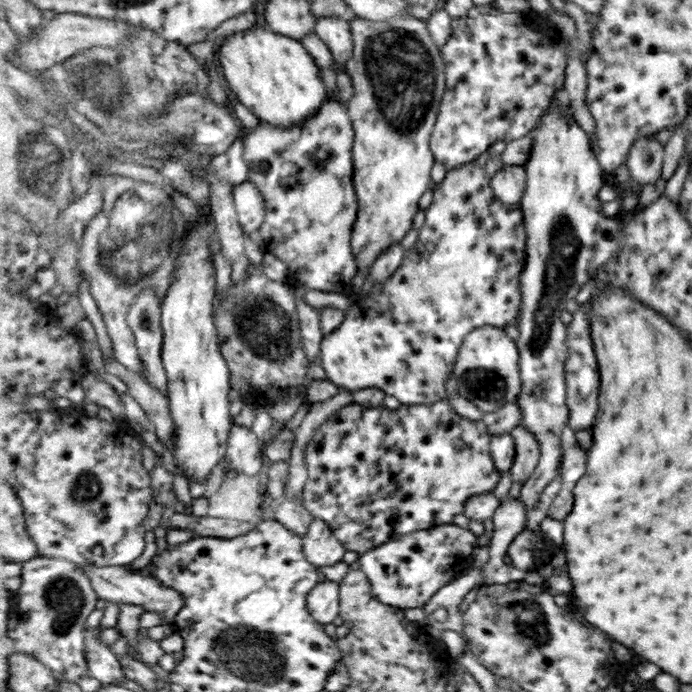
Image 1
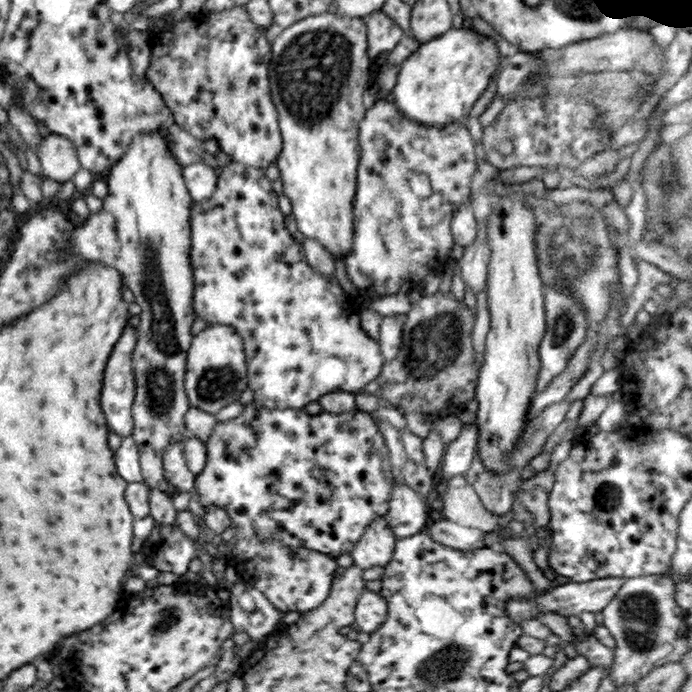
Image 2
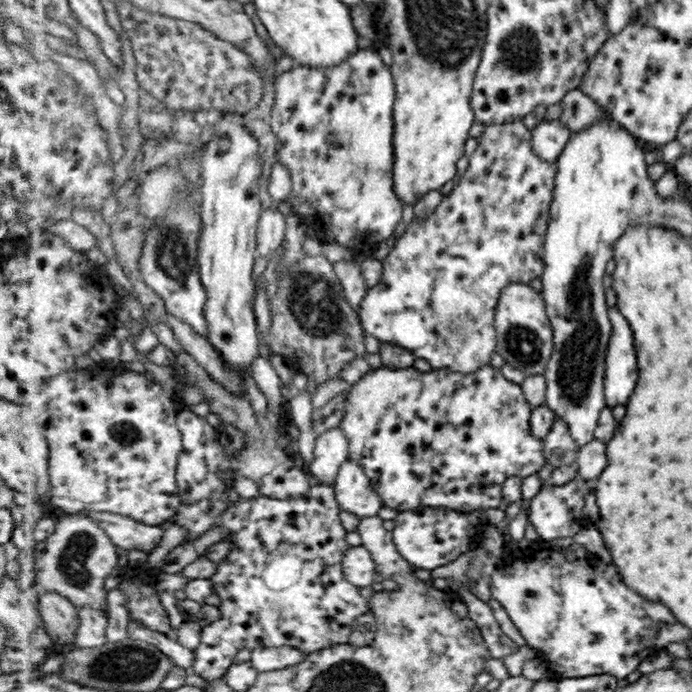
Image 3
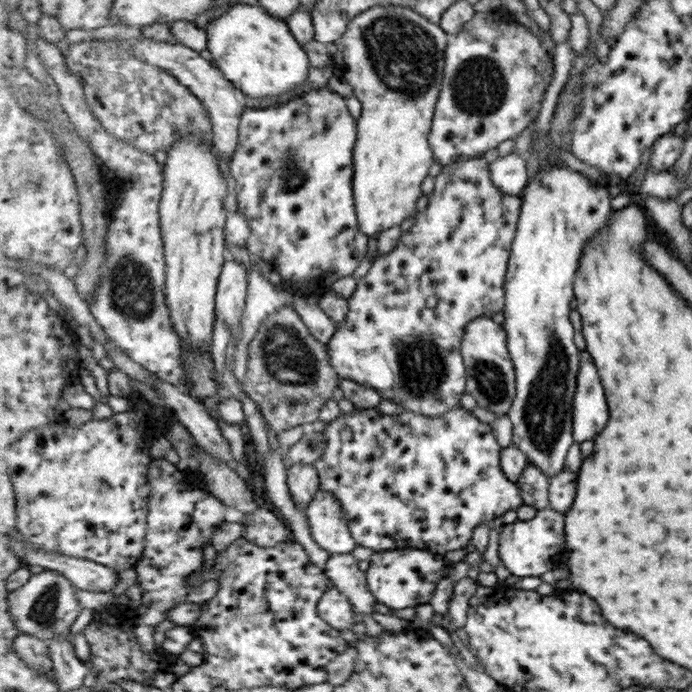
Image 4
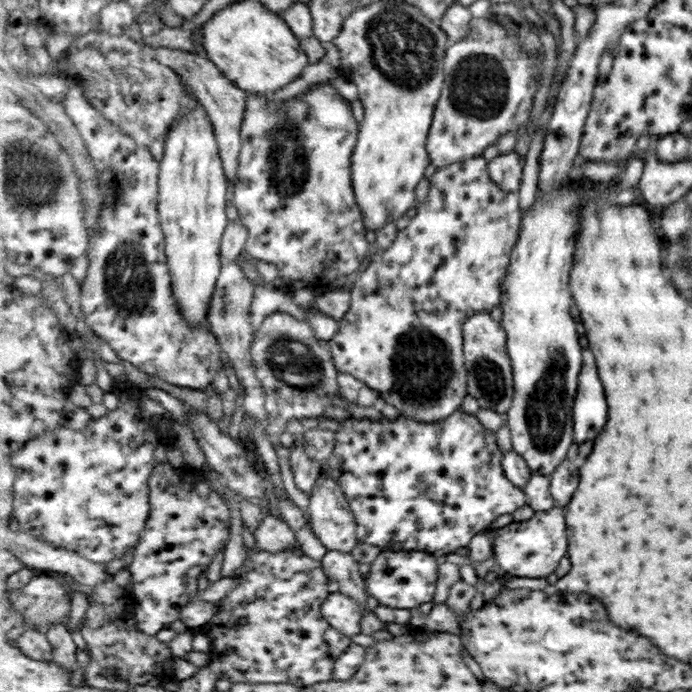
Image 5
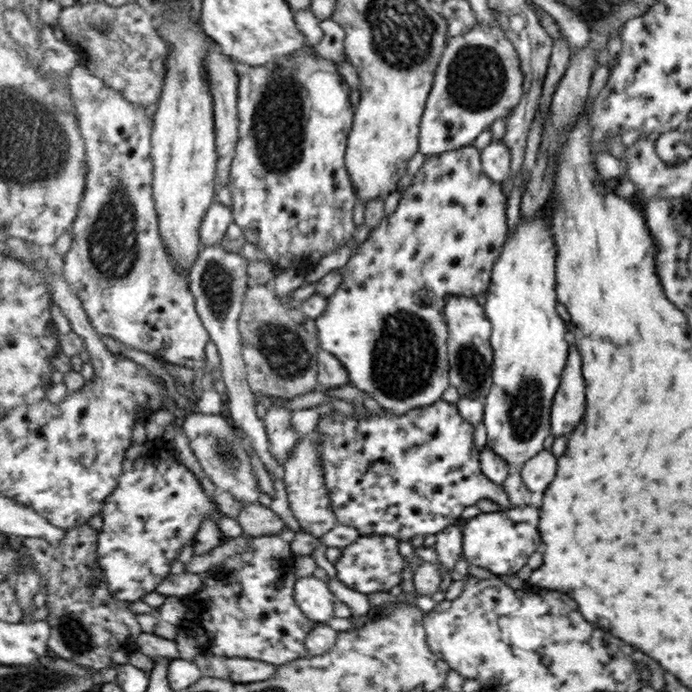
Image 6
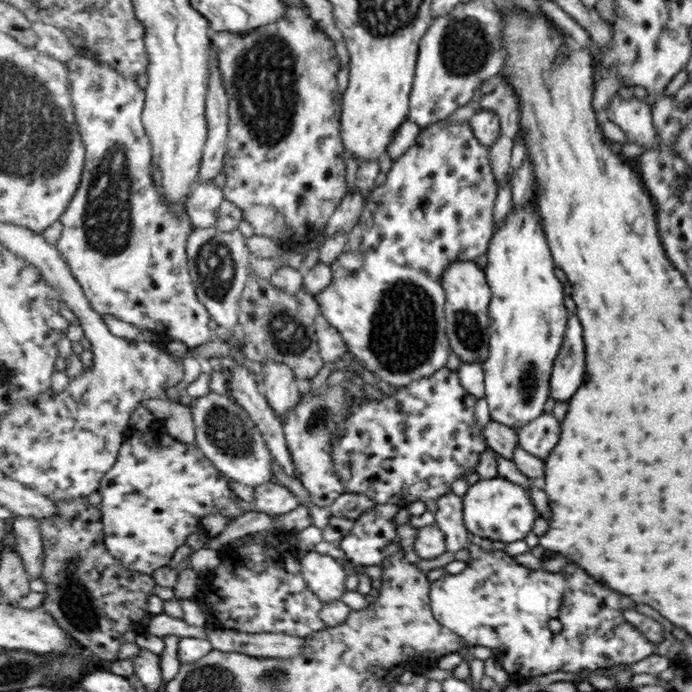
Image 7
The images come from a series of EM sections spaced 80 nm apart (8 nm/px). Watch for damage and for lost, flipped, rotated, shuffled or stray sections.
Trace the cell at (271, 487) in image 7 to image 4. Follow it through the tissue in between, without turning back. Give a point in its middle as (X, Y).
(267, 529)

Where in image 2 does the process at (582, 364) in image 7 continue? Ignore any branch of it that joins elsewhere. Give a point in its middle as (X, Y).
(117, 395)

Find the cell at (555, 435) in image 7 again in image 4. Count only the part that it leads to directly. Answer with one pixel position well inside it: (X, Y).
(563, 488)

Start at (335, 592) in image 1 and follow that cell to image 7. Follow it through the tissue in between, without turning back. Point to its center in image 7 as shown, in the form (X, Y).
(327, 577)

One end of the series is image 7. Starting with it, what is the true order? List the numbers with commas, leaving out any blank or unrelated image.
7, 6, 5, 4, 3, 2, 1

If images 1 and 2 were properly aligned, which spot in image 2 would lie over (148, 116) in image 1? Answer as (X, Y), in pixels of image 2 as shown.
(563, 128)

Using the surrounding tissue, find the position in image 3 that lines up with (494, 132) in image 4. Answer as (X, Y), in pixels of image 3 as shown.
(534, 95)

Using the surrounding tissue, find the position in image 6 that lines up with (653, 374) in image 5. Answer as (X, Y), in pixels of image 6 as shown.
(634, 373)

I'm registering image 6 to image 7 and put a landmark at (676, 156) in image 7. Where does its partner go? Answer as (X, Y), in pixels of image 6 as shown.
(684, 195)

